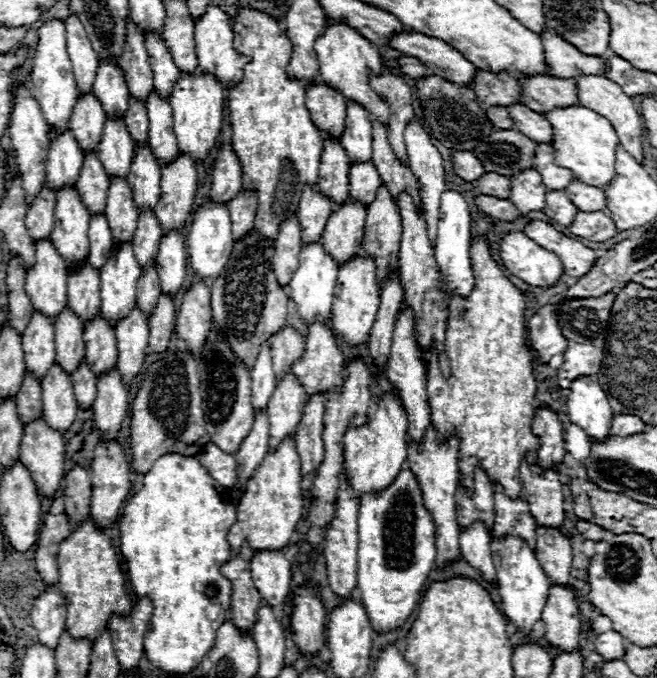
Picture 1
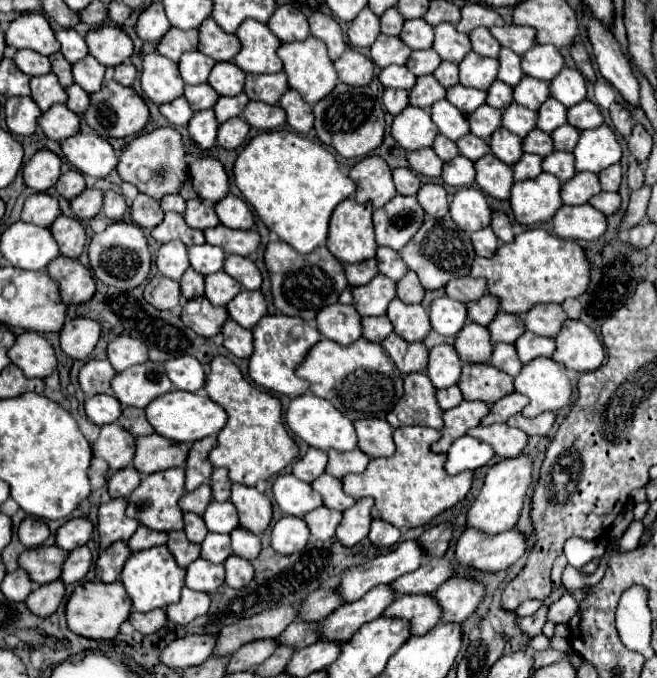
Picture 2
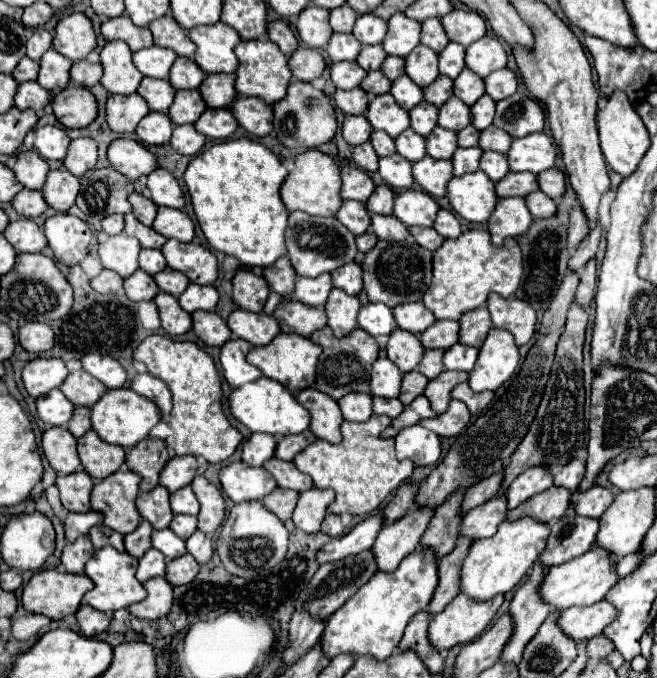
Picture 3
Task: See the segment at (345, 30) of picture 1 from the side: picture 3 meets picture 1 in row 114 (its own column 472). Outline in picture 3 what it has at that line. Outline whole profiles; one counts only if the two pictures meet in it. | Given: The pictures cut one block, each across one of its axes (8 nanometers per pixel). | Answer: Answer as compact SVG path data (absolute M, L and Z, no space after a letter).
M492 328L480 348L468 384L474 392L498 390L506 380L516 374L518 362L520 352L512 340L512 334L500 328Z

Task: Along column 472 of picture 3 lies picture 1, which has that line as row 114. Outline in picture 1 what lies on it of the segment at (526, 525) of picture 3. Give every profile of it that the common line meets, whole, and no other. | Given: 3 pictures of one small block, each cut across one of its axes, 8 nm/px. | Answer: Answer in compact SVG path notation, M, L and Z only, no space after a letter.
M576 104L576 106L554 108L546 112L544 118L552 124L552 130L554 130L552 148L554 148L556 164L572 170L578 180L584 180L586 184L596 184L596 186L606 186L612 180L612 176L616 176L614 162L616 162L618 136L612 124L604 116L596 114L586 106Z

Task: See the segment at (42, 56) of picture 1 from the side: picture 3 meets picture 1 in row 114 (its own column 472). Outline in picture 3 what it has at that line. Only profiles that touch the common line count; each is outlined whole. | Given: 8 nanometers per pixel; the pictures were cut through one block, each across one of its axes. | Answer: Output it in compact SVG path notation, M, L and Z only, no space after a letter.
M484 36L466 48L466 66L476 72L480 78L504 68L508 62L508 54L504 46L490 36Z

